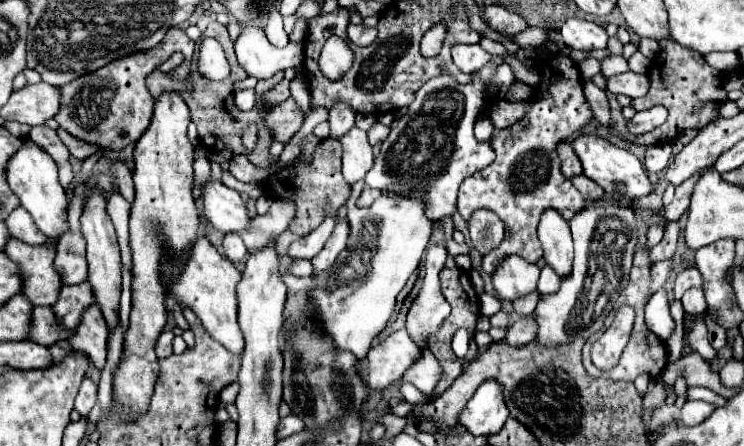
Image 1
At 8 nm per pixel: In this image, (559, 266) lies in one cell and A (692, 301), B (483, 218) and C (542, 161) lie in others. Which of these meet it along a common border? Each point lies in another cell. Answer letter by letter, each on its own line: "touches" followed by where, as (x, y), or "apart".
A: apart
B: apart
C: touches (539, 223)

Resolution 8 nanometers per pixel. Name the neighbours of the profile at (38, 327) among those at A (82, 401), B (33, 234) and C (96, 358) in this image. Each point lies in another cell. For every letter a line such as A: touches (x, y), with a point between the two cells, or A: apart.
A: apart
B: apart
C: touches (70, 336)

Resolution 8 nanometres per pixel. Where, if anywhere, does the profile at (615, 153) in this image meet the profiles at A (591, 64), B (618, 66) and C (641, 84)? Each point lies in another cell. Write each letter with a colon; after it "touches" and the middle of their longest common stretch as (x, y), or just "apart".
A: apart
B: apart
C: apart

